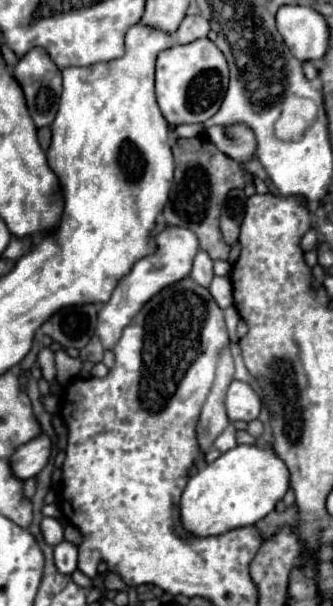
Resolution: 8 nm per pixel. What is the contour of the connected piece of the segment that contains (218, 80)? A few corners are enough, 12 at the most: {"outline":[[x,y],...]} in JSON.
{"outline":[[201,38],[157,56],[155,92],[171,126],[209,120],[229,82]]}

